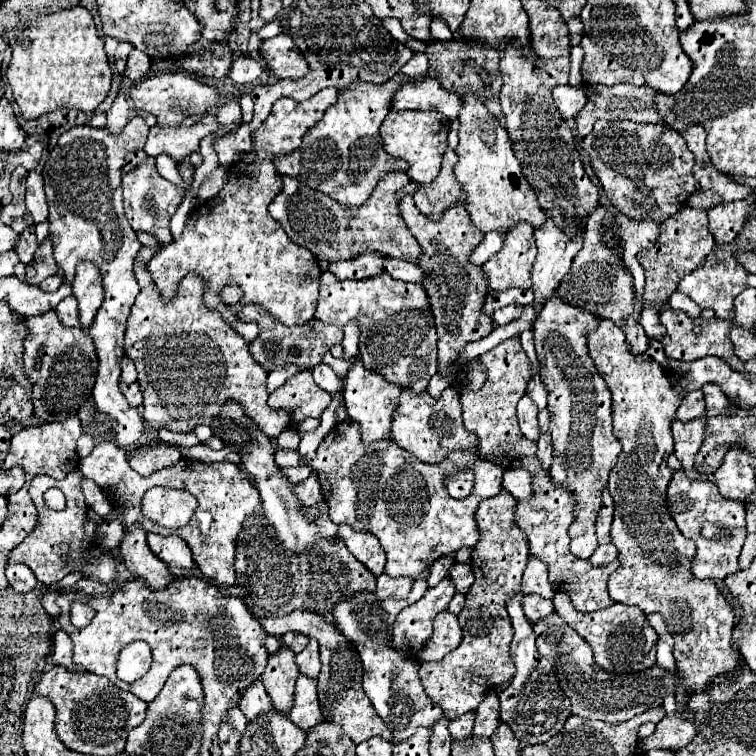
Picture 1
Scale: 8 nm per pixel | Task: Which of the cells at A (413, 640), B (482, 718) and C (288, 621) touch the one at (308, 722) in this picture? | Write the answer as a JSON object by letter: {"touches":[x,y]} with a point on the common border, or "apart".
{"A":"apart","B":"apart","C":{"touches":[318,700]}}

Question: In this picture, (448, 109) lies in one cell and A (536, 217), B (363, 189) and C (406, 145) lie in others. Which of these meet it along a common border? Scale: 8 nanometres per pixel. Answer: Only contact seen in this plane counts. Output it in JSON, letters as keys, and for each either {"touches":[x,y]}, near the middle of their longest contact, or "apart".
{"A":{"touches":[460,108]},"B":{"touches":[395,92]},"C":{"touches":[423,110]}}

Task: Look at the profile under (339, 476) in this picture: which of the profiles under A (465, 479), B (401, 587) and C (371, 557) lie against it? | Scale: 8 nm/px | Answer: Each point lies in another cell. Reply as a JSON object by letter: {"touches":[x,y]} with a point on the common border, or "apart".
{"A":{"touches":[452,473]},"B":{"touches":[399,576]},"C":{"touches":[373,535]}}

